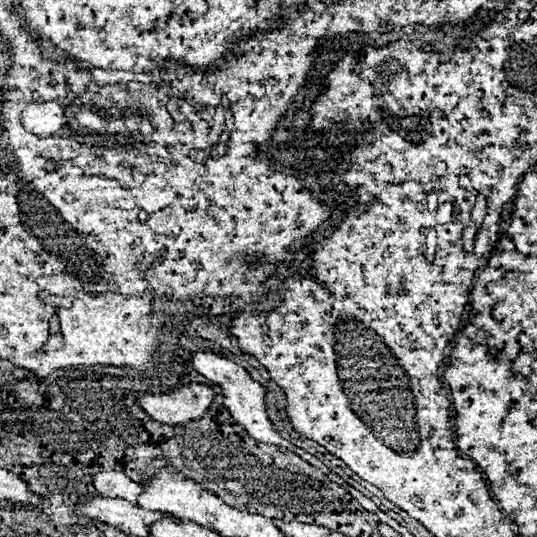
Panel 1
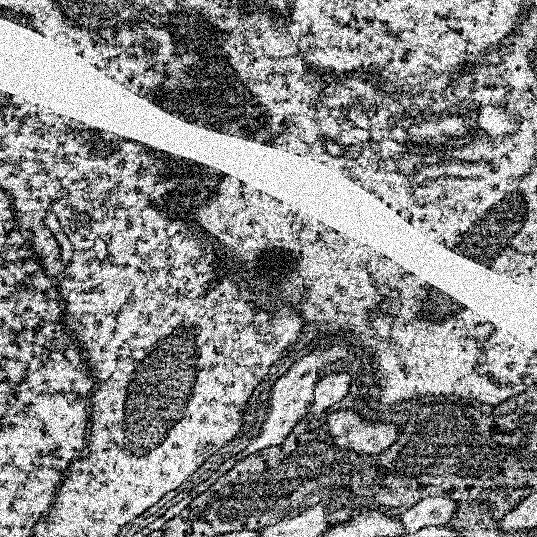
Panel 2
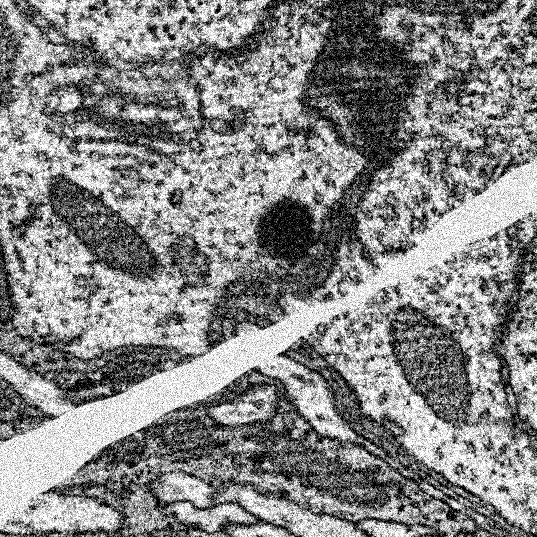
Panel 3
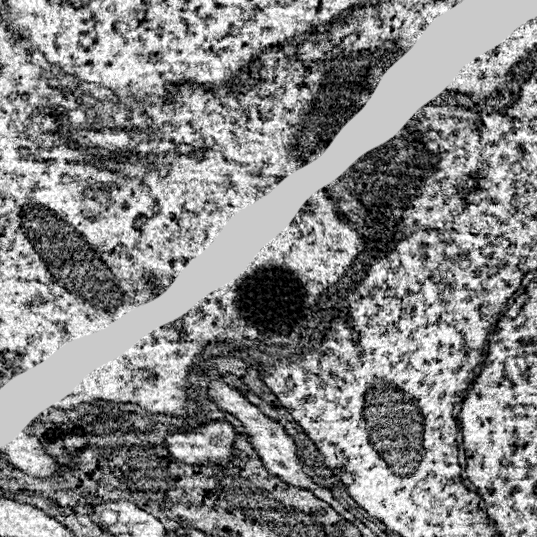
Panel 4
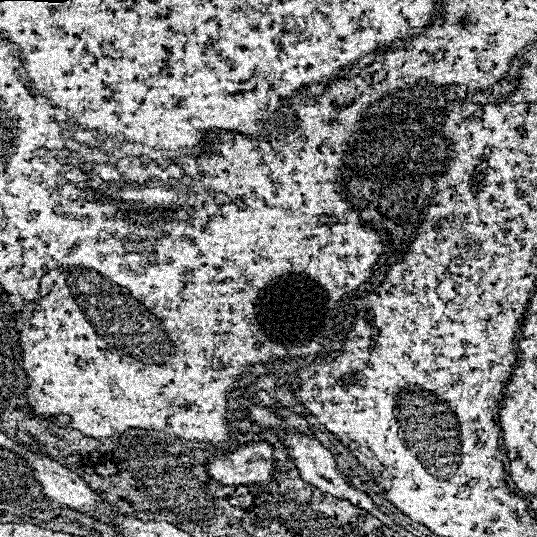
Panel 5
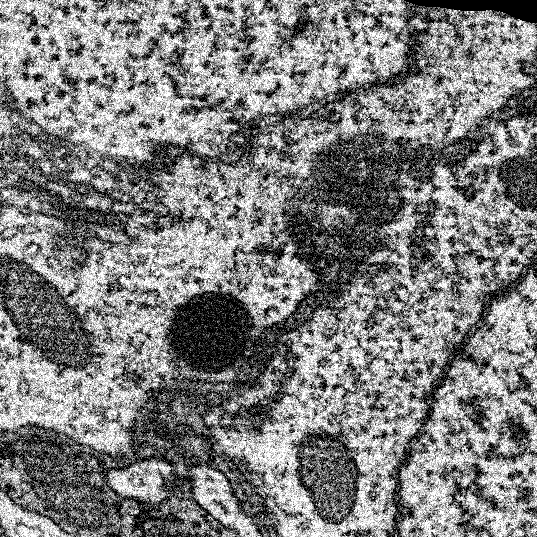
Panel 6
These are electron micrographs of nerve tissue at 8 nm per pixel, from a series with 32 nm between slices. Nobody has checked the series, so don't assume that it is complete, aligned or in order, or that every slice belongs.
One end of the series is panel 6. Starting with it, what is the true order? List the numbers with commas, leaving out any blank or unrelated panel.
6, 5, 4, 3, 2, 1

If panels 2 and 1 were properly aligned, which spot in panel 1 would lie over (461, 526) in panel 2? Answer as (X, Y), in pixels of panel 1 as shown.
(84, 501)

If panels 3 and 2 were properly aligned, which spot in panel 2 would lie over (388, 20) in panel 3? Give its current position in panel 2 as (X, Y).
(165, 44)

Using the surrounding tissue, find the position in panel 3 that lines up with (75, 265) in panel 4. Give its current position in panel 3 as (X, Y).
(113, 243)

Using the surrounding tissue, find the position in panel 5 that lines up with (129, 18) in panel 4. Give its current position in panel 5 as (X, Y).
(151, 65)

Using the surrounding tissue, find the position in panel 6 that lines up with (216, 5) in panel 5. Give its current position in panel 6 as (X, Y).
(187, 19)

